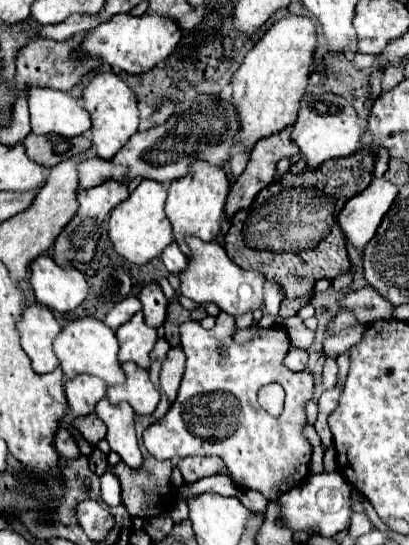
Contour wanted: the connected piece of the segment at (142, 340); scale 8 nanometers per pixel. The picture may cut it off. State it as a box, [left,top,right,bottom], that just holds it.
[115,313,157,369]

